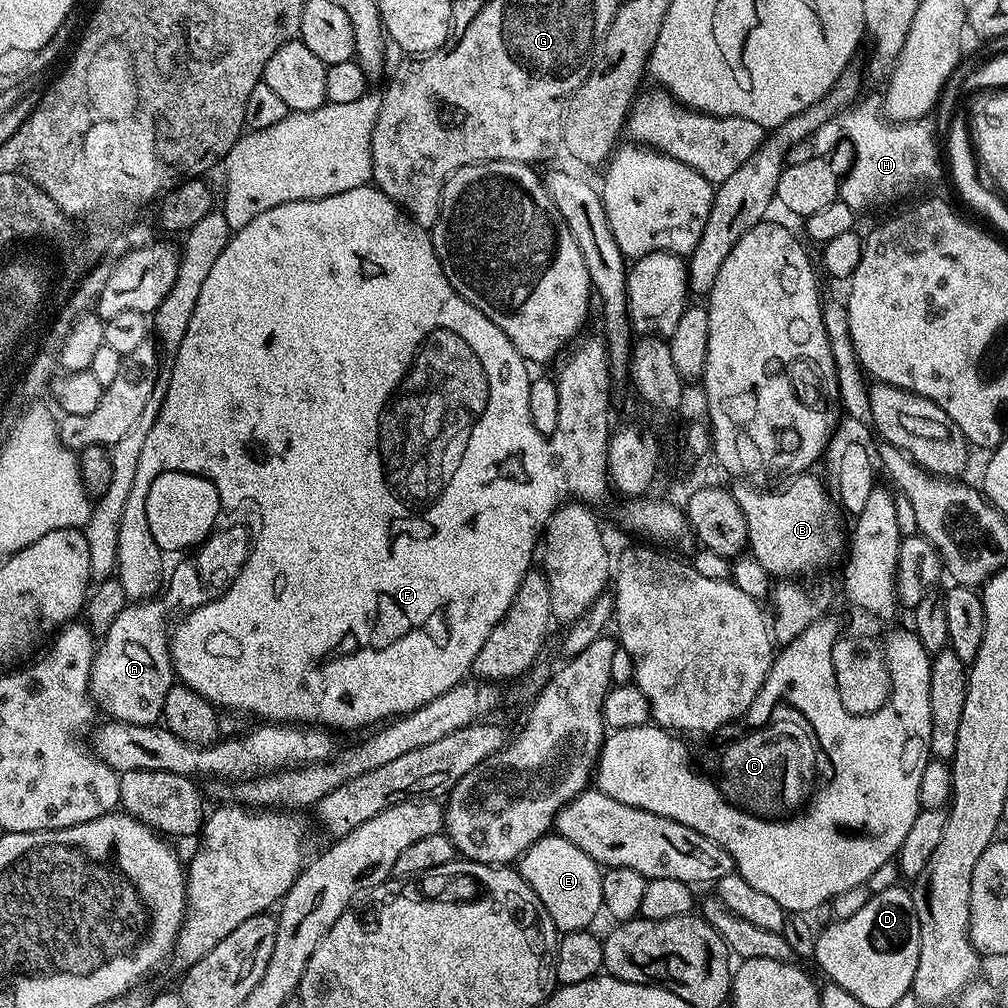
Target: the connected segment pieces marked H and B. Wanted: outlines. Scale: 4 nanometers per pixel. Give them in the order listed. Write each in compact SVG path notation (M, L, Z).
M859 101L849 107L844 113L844 118L838 124L836 120L831 120L819 127L819 130L812 135L813 151L820 156L828 156L832 150L836 149L844 134L852 142L854 150L854 162L844 179L838 186L838 198L846 202L847 206L857 214L862 214L864 210L870 210L876 206L884 206L896 201L914 191L924 184L936 181L944 168L942 164L942 154L938 152L938 146L932 138L932 134L937 133L936 121L933 117L927 116L920 121L896 122L889 124L880 117L879 107L868 106Z
M797 474L777 492L752 492L753 485L736 482L731 485L732 497L742 508L748 531L750 555L762 564L772 578L800 578L803 572L824 568L836 555L843 553L846 540L840 537L837 505L828 497L824 484L812 474Z

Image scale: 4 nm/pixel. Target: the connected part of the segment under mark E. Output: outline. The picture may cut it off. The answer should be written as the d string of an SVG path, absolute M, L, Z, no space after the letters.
M558 834L543 836L534 846L530 846L518 861L520 876L534 894L546 906L546 914L561 933L582 932L593 927L596 915L601 915L602 902L602 868L574 842Z

